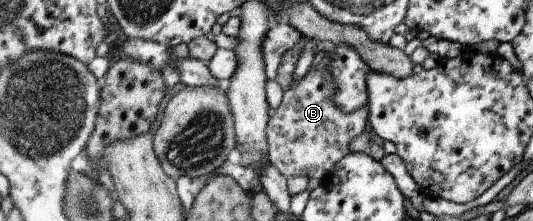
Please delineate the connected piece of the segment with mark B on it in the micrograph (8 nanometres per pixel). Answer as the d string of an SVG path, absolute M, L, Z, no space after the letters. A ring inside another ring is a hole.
M323 62L308 69L306 76L285 91L283 102L268 124L270 162L289 178L302 176L321 181L333 167L351 153L355 137L370 129L371 111L368 105L353 113L345 113L333 103L337 85Z

